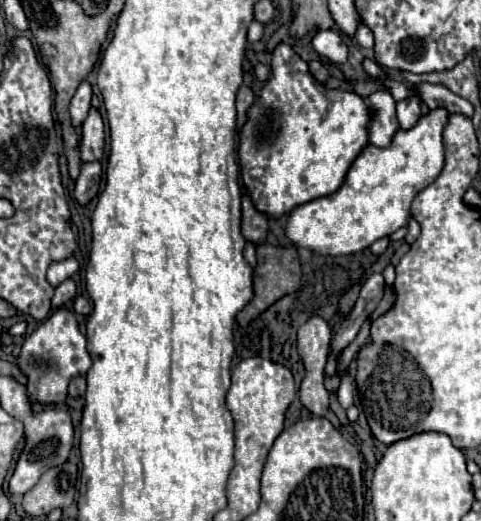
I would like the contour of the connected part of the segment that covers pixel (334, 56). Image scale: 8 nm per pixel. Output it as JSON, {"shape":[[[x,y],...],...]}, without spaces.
{"shape":[[[328,29],[328,31],[318,31],[312,39],[312,47],[318,55],[322,57],[328,57],[330,61],[334,63],[346,63],[346,57],[348,57],[348,47],[346,43],[342,41],[340,33],[336,33],[334,29]]]}

